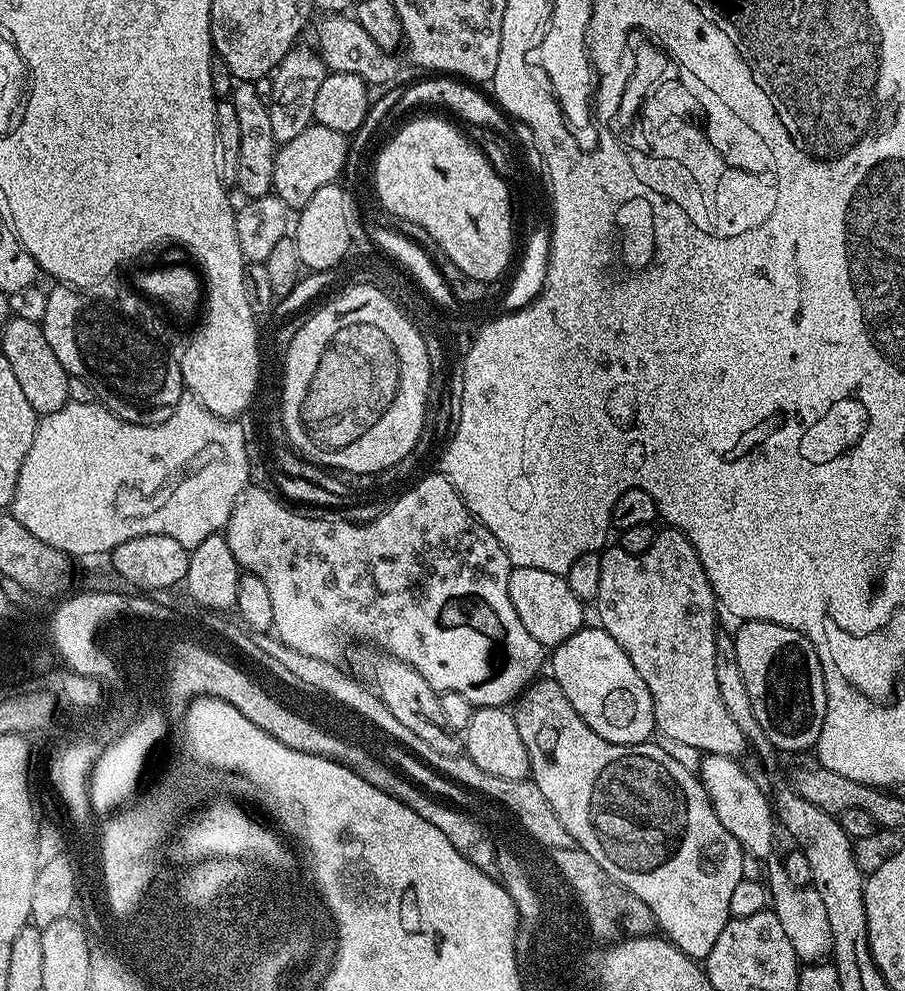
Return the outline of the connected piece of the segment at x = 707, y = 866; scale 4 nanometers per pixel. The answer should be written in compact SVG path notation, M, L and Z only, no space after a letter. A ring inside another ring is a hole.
M551 678L533 680L515 701L514 715L518 734L522 734L522 742L528 751L530 778L536 783L538 790L542 790L546 802L550 802L554 814L558 814L558 818L562 818L562 826L566 826L566 830L571 834L573 845L594 858L594 861L610 874L610 878L617 880L626 890L630 890L632 894L636 894L638 898L646 902L646 906L650 908L650 913L655 920L655 927L659 931L665 932L661 933L666 937L668 943L674 945L678 951L686 954L692 960L697 962L707 960L710 950L714 950L714 942L718 942L718 934L722 934L722 930L730 919L730 897L737 888L738 882L745 879L746 853L741 848L738 838L734 838L734 834L730 834L730 830L726 830L726 826L722 826L722 822L718 822L718 814L708 800L708 790L704 786L704 781L693 769L682 766L682 762L670 758L670 754L666 754L666 750L662 750L655 742L615 744L606 742L606 738L594 734L594 730L590 730L590 726L586 726L586 722L580 717L578 710L574 710L574 706L570 706L570 698L566 698L566 694L562 694L562 686L558 686L558 682Z

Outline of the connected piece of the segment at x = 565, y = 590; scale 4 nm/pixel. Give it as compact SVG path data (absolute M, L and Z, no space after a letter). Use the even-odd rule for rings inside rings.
M513 568L510 574L510 602L514 602L514 611L518 613L518 618L522 618L522 626L526 626L527 632L538 638L538 642L548 650L566 642L566 638L573 636L586 624L585 601L577 598L574 590L570 590L564 576L550 574L550 570Z

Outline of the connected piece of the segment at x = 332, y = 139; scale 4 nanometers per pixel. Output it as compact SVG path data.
M315 122L309 124L298 138L290 138L290 142L279 145L273 158L273 182L271 191L290 210L299 210L322 190L322 186L335 184L341 178L340 171L345 171L348 163L350 140L338 130L330 130L330 126L322 126Z

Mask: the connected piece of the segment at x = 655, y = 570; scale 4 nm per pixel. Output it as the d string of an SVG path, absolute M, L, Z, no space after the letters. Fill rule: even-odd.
M664 526L657 531L650 550L642 554L630 554L619 546L607 548L600 552L602 575L598 598L594 602L600 615L598 624L608 631L618 646L622 646L622 650L626 650L630 662L634 662L634 670L642 674L642 682L646 682L654 706L655 731L685 746L694 746L694 750L701 754L739 757L739 752L746 748L746 741L742 730L738 730L738 722L730 718L722 702L714 671L718 601L690 538L676 528Z

